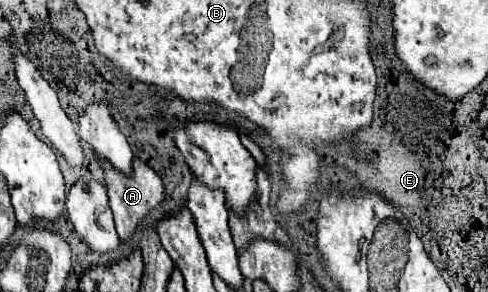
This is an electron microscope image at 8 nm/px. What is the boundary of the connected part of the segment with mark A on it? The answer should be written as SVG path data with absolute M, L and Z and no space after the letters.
M97 156L97 162L99 162L99 168L105 174L105 182L107 182L107 190L109 190L109 206L111 206L113 216L115 216L115 224L117 224L119 238L121 240L127 240L135 232L137 224L145 218L145 214L149 214L165 198L163 182L139 158L133 158L133 172L129 176L125 176L123 172L117 172L111 164L107 164L107 160L101 160L99 156Z

